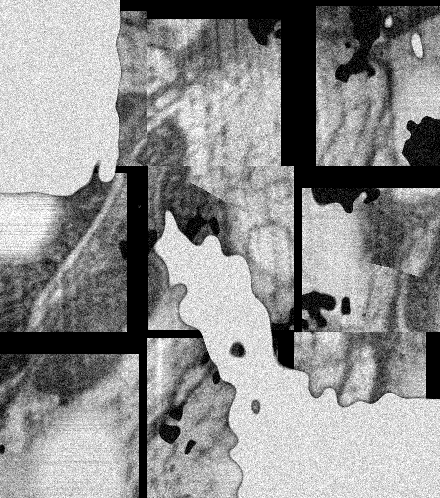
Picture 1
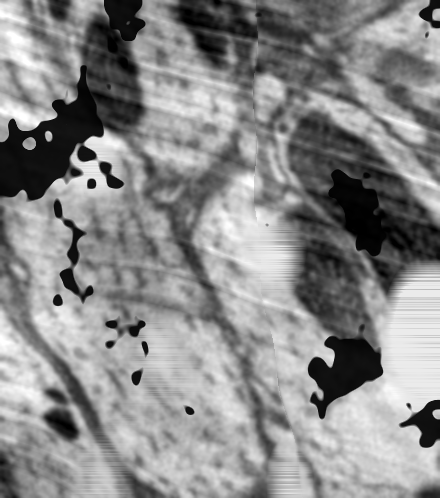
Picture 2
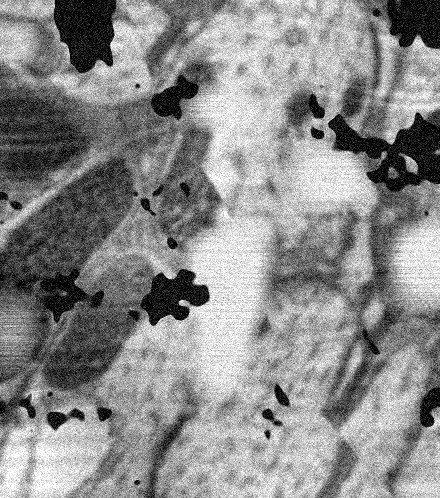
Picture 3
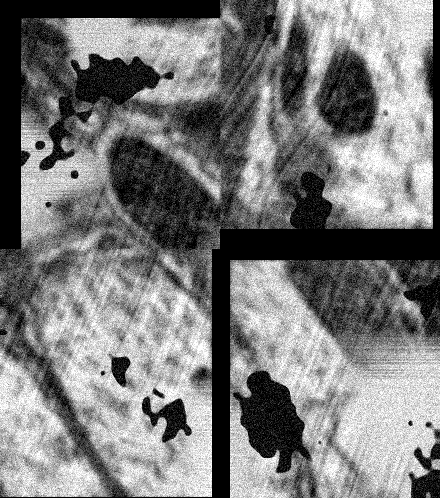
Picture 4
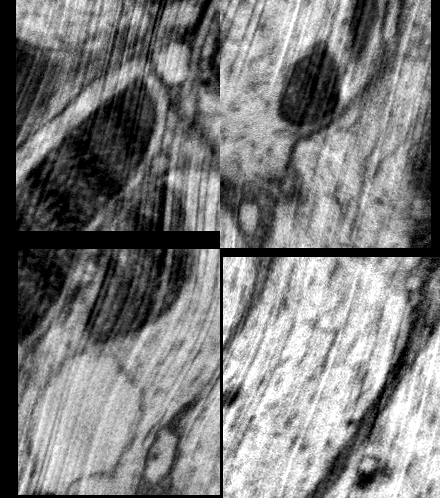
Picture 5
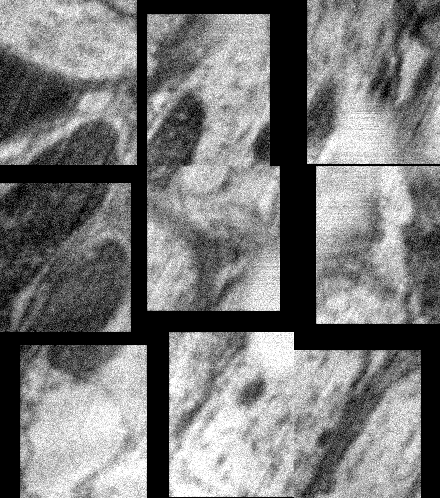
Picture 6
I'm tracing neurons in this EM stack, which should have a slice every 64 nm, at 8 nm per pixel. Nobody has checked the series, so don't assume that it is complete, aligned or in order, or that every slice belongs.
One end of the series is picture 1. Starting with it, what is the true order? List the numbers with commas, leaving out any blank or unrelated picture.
1, 3, 6, 4, 5, 2

